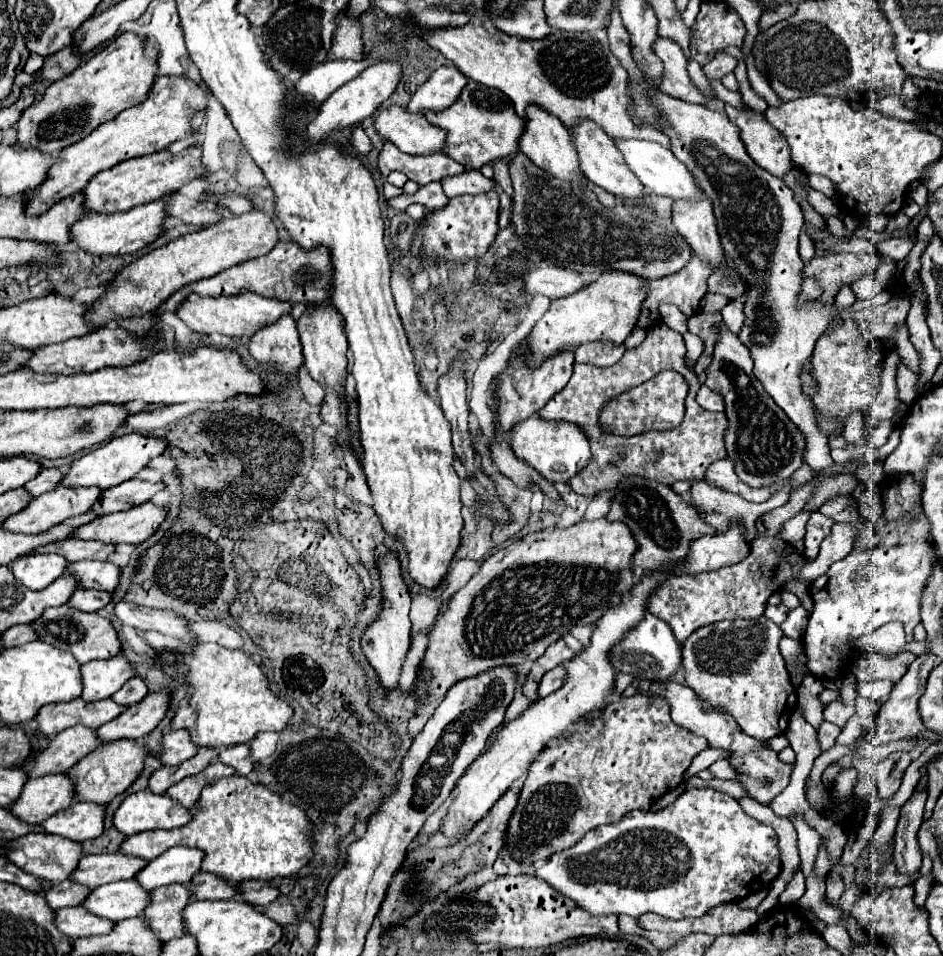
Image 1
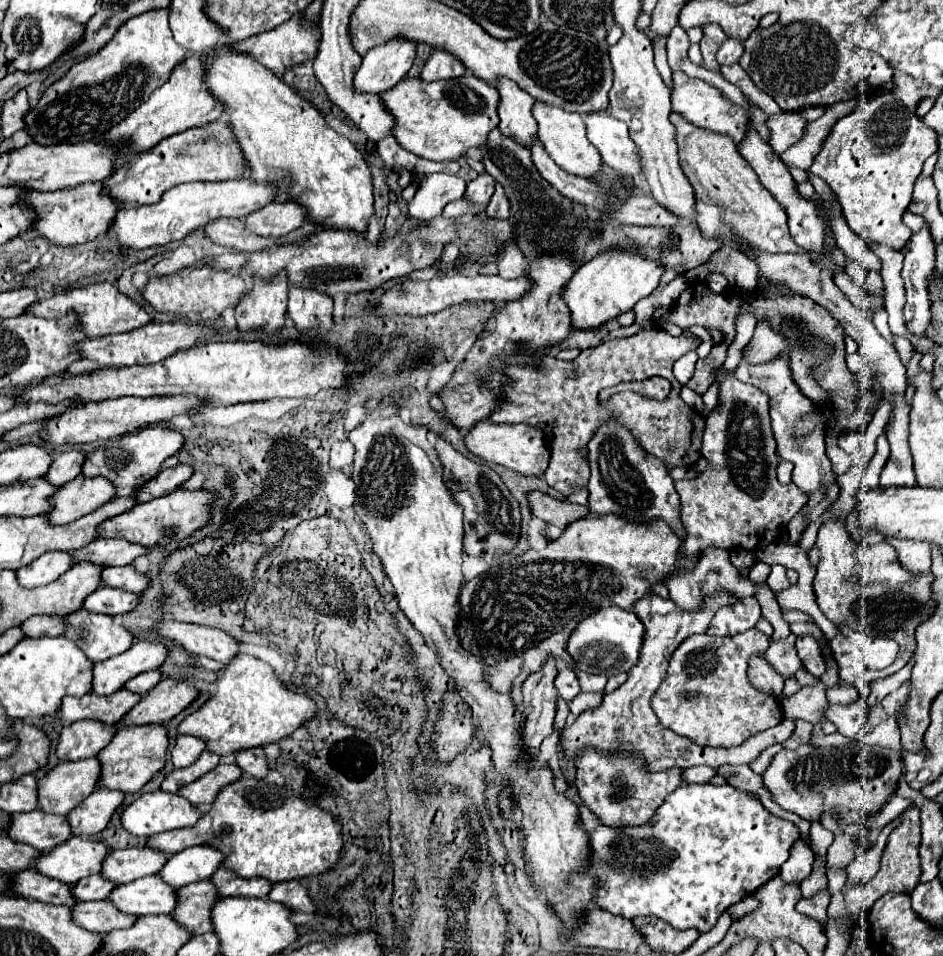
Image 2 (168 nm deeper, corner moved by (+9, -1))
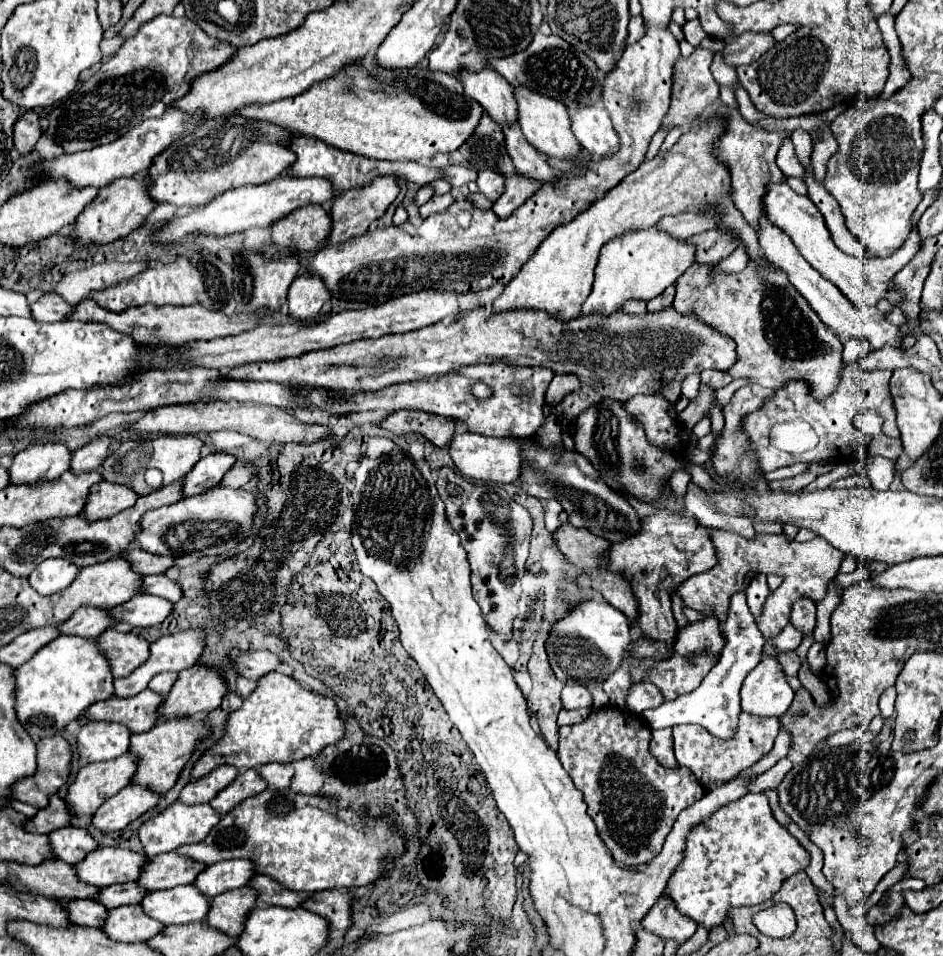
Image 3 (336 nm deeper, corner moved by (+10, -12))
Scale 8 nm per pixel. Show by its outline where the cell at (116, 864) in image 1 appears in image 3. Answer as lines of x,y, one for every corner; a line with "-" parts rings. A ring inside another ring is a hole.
162,853
160,857
152,857
146,863
142,875
138,877
138,883
144,885
148,891
172,889
196,881
198,873
202,873
204,869
204,863
194,861
190,857
178,853

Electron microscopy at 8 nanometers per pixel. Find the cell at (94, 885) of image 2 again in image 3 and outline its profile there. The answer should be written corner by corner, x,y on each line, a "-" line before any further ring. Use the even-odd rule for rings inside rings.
118,883
118,885
110,885
110,887
104,887
100,891
100,897
98,901
108,907
108,909
114,909
114,907
120,907
120,905
136,905
136,903
142,903
142,899
148,895
150,891
140,887
138,883

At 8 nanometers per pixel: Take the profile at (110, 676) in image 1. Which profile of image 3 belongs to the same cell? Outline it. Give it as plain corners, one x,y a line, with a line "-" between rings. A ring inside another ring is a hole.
196,627
196,629
186,629
186,631
178,631
174,635
166,635
166,637
160,637
156,643
150,645
150,659
140,665
140,669
136,669
136,673
124,677
124,679
114,679
114,695
118,697
132,697
140,691
144,691
150,683
150,679
162,671
182,671
182,669
190,669
202,655
204,647
206,647
206,631
202,627

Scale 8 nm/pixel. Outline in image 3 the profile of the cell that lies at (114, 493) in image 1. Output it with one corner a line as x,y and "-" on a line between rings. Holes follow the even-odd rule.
212,453
208,457
202,457
192,473
184,477
184,495
200,495
216,487
234,463
236,457
228,453

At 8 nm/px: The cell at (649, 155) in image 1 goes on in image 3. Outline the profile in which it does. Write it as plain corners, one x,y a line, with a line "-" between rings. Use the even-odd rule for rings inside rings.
582,105
570,115
570,121
572,133
594,159
616,153
618,133
614,131
608,111
602,105

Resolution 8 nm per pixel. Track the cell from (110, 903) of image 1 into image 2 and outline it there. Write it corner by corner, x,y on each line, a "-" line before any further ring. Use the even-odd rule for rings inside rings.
145,876
121,886
115,886
107,900
131,916
169,914
175,906
175,888
161,882
157,876

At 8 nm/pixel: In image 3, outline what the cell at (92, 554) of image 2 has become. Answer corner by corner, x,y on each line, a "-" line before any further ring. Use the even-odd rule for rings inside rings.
142,549
136,551
124,551
122,557
130,557
132,567
140,573
140,575
158,575
158,573
166,573
172,565
174,565
174,557
172,555
154,555

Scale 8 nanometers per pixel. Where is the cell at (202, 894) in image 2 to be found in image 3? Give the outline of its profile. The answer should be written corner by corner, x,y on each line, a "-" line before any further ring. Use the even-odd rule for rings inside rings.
252,887
236,889
230,893
222,893
212,899
212,911
208,911
206,923
222,929
228,935
240,935
244,931
244,921
252,909
258,905
258,891

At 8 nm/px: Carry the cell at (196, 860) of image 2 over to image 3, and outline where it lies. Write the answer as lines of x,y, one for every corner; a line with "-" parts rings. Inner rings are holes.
232,859
232,861
220,861
216,865
208,865
200,877
196,877
194,885
200,887
200,891
208,893
208,897
216,897
220,893
240,889
248,885
248,881
256,875
256,865
252,861
244,859

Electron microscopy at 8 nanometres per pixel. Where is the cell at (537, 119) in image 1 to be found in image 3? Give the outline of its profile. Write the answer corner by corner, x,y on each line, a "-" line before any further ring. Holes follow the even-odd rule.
460,69
458,79
464,85
464,91
478,101
498,125
516,123
516,103
512,101
510,83
496,73
494,69
482,69
478,73

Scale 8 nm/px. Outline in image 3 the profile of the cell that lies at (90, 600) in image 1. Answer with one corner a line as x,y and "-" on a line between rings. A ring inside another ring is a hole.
140,593
132,601
112,609
112,617
116,623
130,623
132,627
160,625
172,613
174,613
174,603
146,593

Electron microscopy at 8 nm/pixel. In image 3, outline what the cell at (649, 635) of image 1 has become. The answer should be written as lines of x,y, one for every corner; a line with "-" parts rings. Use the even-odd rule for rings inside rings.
586,599
570,609
556,625
548,631
546,653
554,675
568,683
578,683
584,687
600,687
608,675
612,675
626,653
626,647
632,643
630,625
624,613
614,609
606,601

